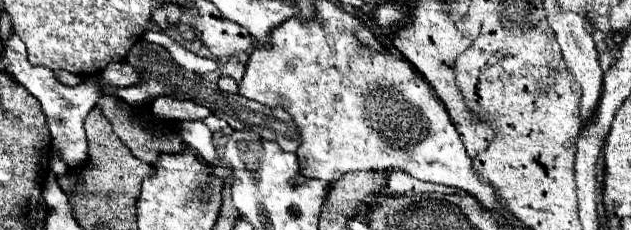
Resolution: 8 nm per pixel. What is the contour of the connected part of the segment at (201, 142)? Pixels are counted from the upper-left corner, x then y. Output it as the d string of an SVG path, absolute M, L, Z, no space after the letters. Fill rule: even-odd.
M182 121L176 125L178 129L178 135L184 143L188 143L190 147L198 149L202 157L206 157L206 161L214 167L214 157L216 157L216 151L212 147L212 131L202 123L202 121Z

